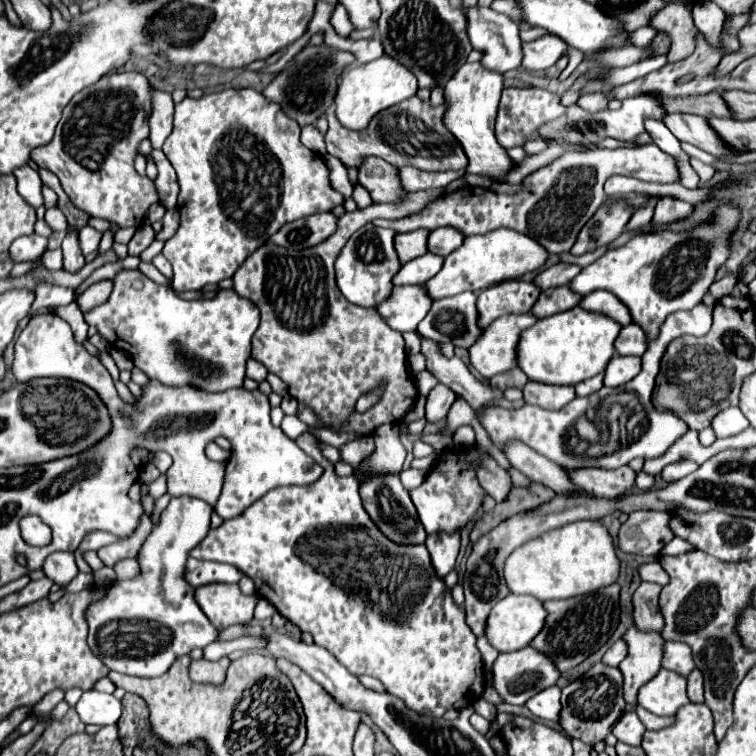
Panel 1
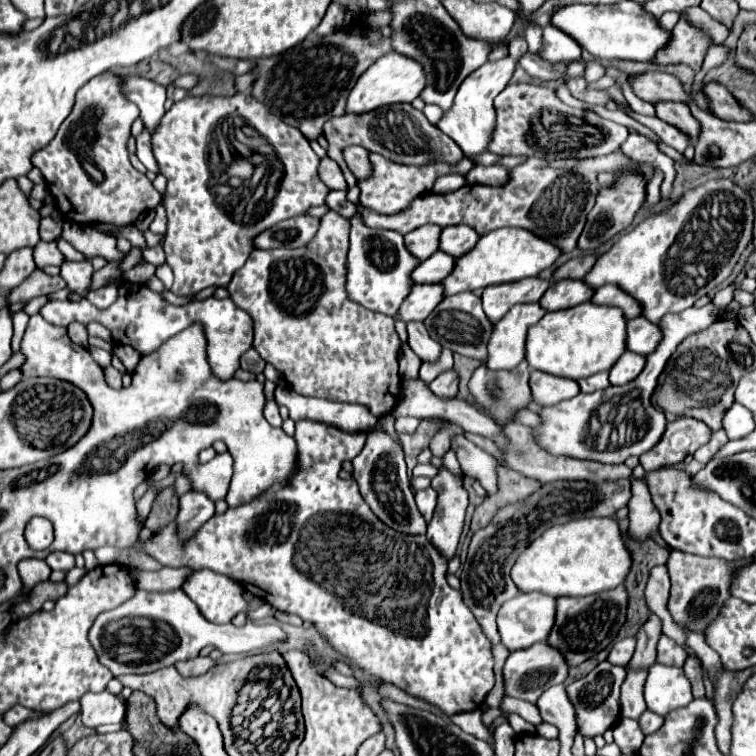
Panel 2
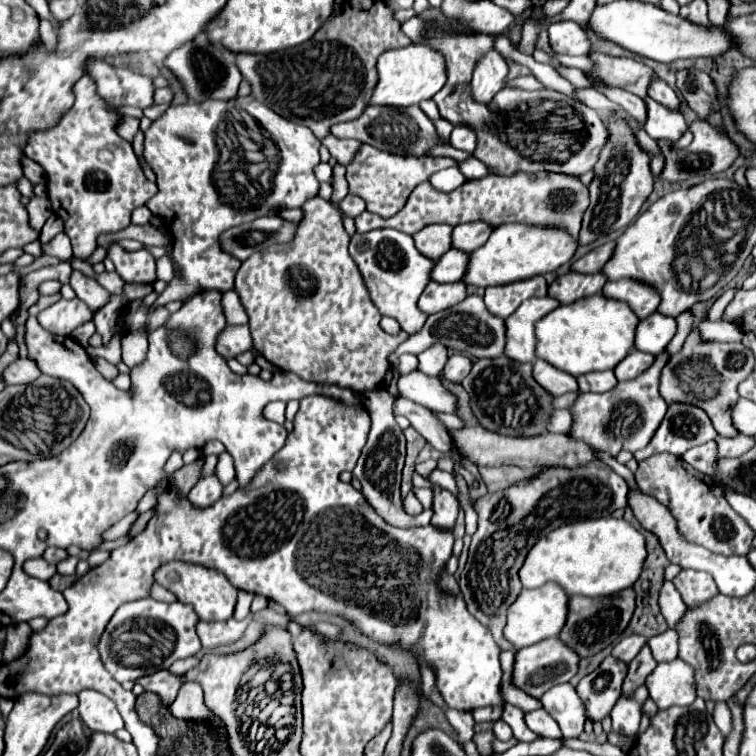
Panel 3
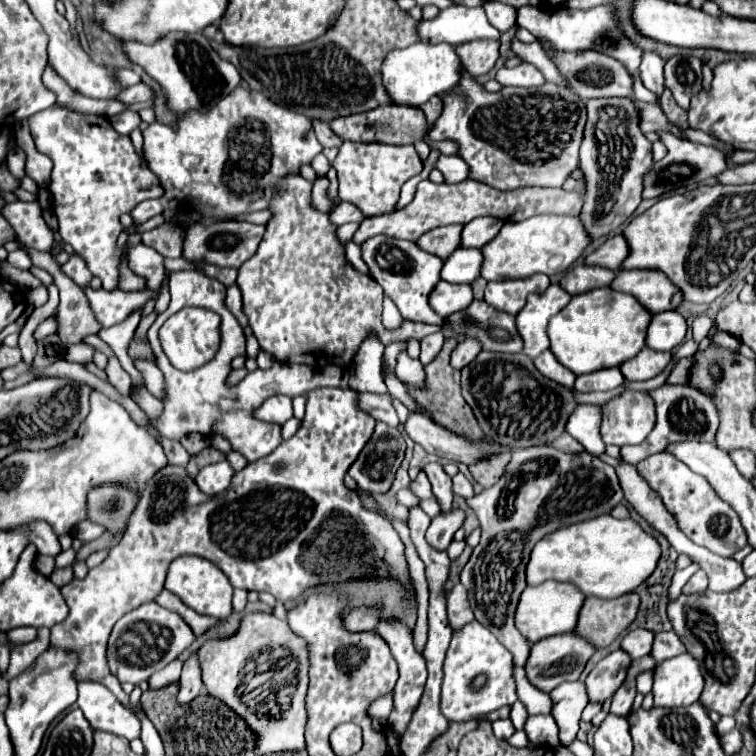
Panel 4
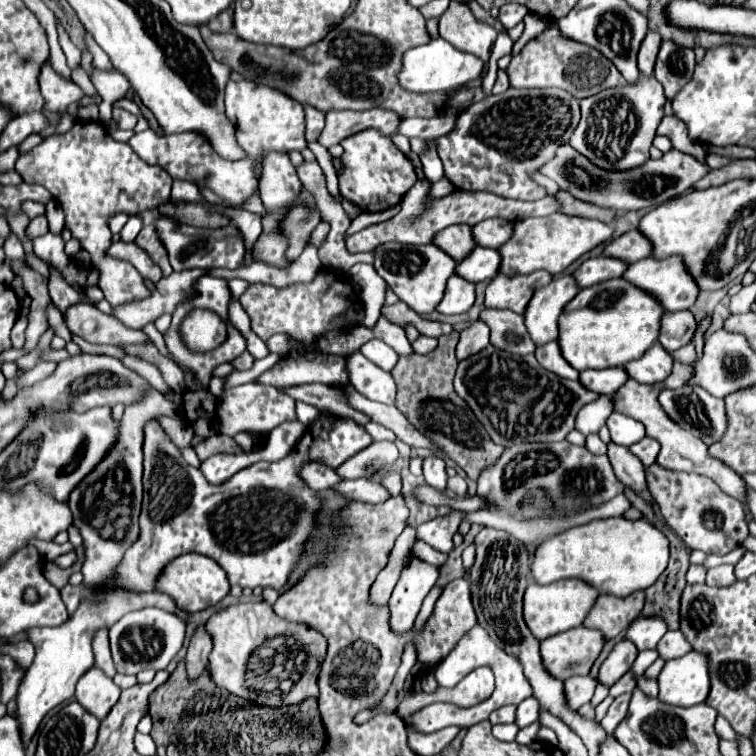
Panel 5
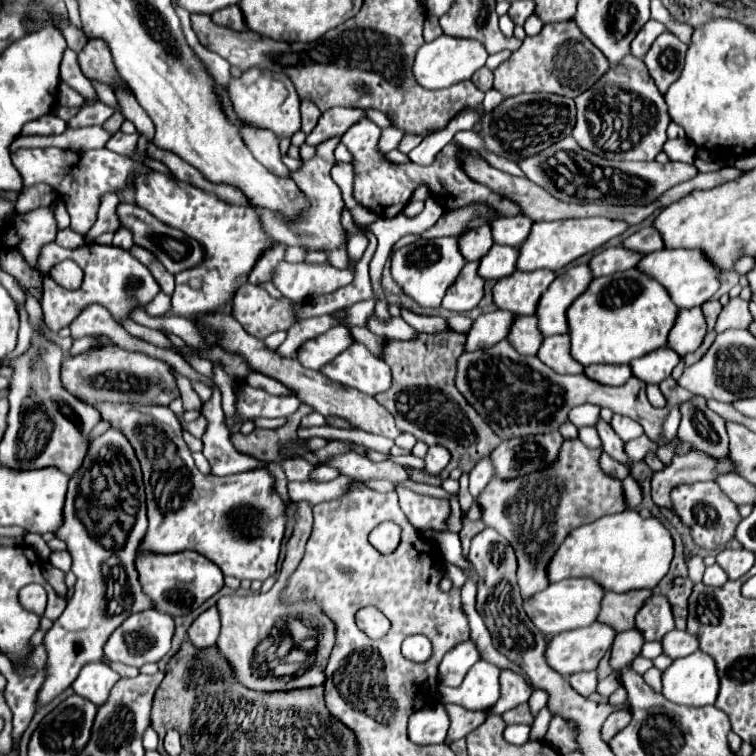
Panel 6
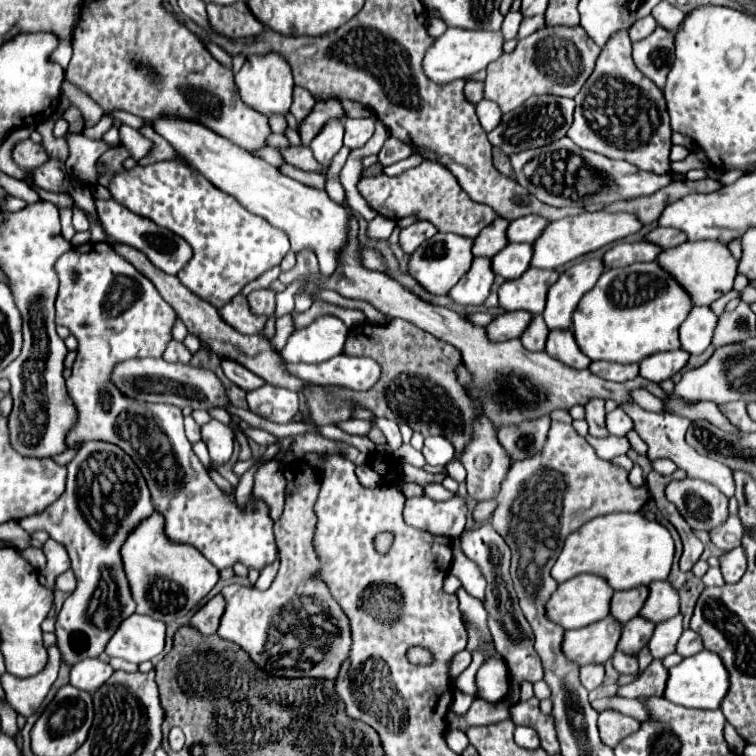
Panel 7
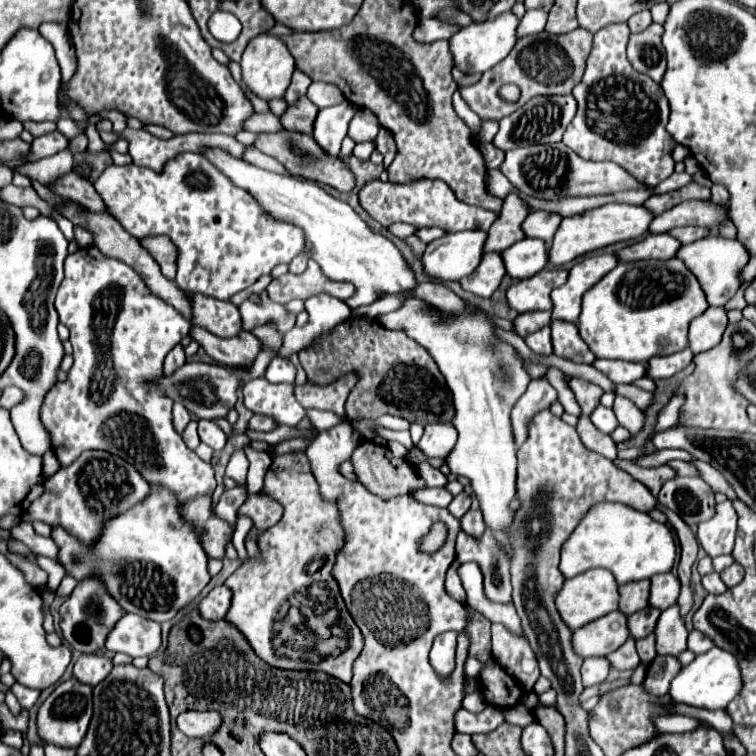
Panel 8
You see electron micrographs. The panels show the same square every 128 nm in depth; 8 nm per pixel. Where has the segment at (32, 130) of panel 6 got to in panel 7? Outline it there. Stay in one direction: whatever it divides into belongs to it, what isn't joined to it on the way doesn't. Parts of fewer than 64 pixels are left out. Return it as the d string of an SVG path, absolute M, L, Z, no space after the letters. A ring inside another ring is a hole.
M66 134L64 136L70 148L66 160L66 170L70 178L82 180L86 184L96 184L96 160L108 150L102 140L90 140L84 134Z

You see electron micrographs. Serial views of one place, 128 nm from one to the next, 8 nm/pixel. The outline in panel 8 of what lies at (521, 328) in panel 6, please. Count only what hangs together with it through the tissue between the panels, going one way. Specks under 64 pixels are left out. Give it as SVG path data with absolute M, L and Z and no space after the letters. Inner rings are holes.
M550 326L540 328L538 332L526 336L524 340L526 340L526 344L528 344L528 348L530 348L532 352L536 352L536 354L544 354L544 356L546 356L546 354L552 354L552 344L550 344Z

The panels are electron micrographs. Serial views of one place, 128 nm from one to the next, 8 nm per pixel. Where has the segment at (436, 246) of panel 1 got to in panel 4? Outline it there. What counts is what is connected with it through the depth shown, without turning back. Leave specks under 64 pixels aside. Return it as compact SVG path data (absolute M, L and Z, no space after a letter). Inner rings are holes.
M474 218L468 224L464 224L462 230L462 248L482 248L488 244L502 228L502 220L498 218Z

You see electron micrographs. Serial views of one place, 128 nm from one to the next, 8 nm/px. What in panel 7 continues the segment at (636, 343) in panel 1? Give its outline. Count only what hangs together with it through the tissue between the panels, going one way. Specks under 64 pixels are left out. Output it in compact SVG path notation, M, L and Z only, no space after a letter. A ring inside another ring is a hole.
M694 306L680 326L680 344L688 354L702 354L710 342L718 316L708 306Z

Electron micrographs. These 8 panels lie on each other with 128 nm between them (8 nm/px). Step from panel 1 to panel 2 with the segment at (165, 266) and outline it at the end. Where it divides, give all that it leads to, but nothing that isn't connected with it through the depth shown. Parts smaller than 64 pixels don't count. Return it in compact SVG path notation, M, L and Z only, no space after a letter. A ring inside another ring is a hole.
M164 263L159 266L155 274L163 282L165 289L170 290L174 282L174 275L169 265Z

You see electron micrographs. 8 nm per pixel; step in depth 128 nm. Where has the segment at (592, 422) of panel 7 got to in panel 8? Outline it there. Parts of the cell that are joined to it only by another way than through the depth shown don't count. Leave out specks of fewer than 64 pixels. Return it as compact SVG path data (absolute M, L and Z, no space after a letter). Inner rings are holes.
M572 378L570 380L570 388L576 394L576 400L578 400L580 408L582 408L582 416L590 418L592 412L598 408L604 390L600 386L596 386L596 384L580 380L580 378Z

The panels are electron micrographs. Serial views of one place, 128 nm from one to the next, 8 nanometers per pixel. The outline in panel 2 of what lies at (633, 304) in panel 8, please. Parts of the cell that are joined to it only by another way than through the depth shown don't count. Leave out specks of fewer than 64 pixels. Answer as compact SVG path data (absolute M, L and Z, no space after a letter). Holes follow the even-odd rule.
M590 302L574 308L546 312L546 316L530 326L526 336L526 360L532 370L552 376L582 380L602 370L610 370L626 350L626 318L620 308L596 306Z

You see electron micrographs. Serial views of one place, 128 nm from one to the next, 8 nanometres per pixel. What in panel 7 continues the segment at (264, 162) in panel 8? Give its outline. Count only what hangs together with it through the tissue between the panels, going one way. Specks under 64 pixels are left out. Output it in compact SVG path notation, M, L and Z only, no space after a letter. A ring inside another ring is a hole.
M284 164L284 166L280 168L280 172L286 174L286 176L290 176L290 178L294 178L294 180L298 180L298 182L302 182L302 184L306 184L306 186L318 188L318 190L324 190L324 186L326 186L326 178L324 178L324 174L304 172L304 170L294 168L294 166L290 166L290 164Z

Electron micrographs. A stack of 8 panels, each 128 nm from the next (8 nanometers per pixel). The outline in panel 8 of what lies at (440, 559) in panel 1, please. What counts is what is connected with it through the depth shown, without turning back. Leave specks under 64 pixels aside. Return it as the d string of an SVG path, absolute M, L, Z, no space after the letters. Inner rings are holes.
M428 424L424 436L418 442L418 448L428 458L446 458L456 444L456 428L450 424Z

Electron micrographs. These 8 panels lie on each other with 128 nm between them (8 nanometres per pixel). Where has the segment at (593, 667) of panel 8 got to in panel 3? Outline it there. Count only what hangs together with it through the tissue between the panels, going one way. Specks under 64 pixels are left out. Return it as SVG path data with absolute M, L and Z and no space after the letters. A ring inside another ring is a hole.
M558 684L542 698L542 708L558 722L564 738L578 738L584 732L584 708L572 684Z

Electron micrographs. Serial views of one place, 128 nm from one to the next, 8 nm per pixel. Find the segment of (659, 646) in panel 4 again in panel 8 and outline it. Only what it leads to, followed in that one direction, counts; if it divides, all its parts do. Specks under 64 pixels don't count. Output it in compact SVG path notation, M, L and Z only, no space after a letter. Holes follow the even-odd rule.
M692 630L692 632L688 634L688 650L690 650L690 652L694 652L694 654L704 654L704 652L708 652L712 646L714 646L714 642L712 642L710 638L706 638L704 634L698 634L696 630Z

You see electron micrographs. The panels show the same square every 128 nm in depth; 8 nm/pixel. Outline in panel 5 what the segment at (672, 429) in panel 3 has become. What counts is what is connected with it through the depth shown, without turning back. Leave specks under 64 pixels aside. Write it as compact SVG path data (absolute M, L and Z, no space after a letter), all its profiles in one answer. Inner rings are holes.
M684 386L678 390L662 390L658 396L658 402L662 406L662 410L666 410L668 418L678 424L680 428L684 428L686 432L698 436L704 444L712 444L718 438L722 438L724 430L726 430L726 412L724 412L724 400L722 398L714 398L710 392L706 392L700 386ZM646 436L646 438L642 438L638 444L632 444L628 450L630 450L634 456L638 456L638 458L642 460L644 466L650 466L650 464L653 464L656 461L660 451L660 445L658 440Z

